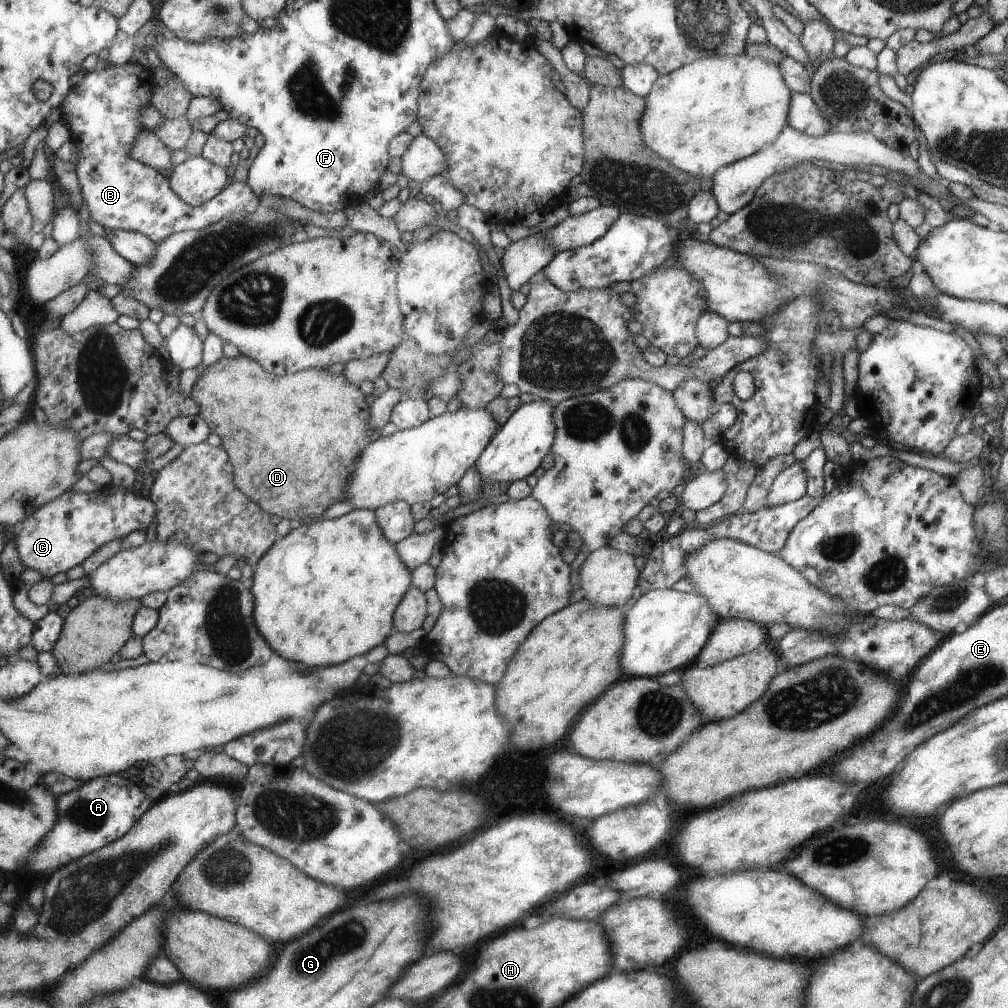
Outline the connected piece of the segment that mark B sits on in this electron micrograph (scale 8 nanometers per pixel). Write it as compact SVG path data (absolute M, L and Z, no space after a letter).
M134 63L110 65L104 70L88 72L83 80L73 87L62 104L64 114L61 121L68 126L71 138L77 142L79 148L81 159L76 165L82 192L91 208L92 218L104 228L135 230L149 236L155 242L160 242L160 239L180 231L202 230L212 223L217 223L227 214L256 210L260 204L259 196L244 182L229 184L214 199L201 204L200 207L192 207L168 186L168 180L158 169L154 170L132 156L137 136L143 129L140 124L140 112L150 105L150 94L156 86L153 73L148 67Z

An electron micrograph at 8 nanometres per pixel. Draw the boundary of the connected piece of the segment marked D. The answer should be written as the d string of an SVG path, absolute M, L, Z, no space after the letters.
M242 354L234 358L220 357L209 368L200 365L198 367L200 374L193 385L193 398L199 404L200 415L210 427L212 433L221 438L221 447L229 454L231 463L234 465L235 485L248 498L255 501L263 507L263 511L269 515L280 516L282 519L297 520L301 524L311 523L314 517L318 518L322 513L330 508L332 504L348 499L345 496L345 488L353 468L355 460L359 458L360 451L377 439L381 435L381 430L372 431L367 428L367 420L371 415L371 404L366 401L359 385L352 383L342 374L331 374L326 369L317 369L314 367L307 368L289 375L275 375L266 372L261 364L258 364L253 358Z

